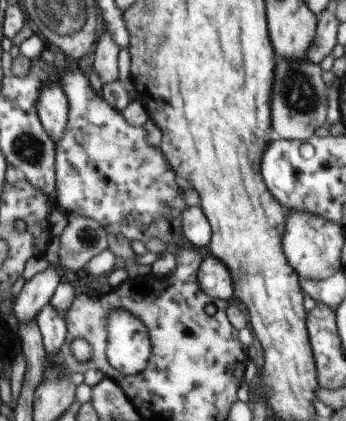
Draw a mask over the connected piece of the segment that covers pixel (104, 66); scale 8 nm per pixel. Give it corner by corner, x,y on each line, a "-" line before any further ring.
105,28
101,34
98,34
95,46
94,70
99,74
103,85
118,80
118,52
120,48
117,42
113,42
109,30

